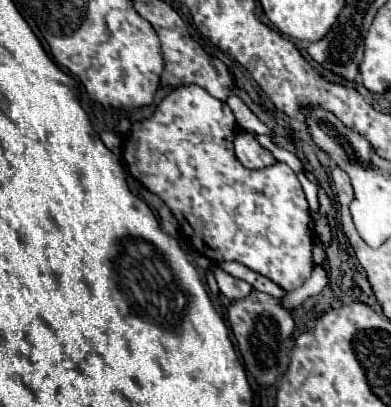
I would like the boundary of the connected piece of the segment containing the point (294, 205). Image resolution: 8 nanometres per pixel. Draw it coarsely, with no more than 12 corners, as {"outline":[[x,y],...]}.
{"outline":[[197,84],[135,122],[129,174],[191,246],[283,290],[313,272],[295,172],[241,166]]}

